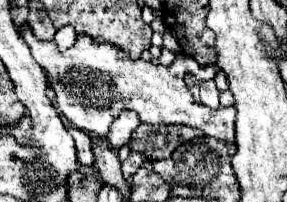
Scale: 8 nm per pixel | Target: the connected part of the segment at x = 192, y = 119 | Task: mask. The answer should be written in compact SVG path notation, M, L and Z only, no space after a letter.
M19 27L25 43L31 49L33 59L47 71L49 83L59 83L55 105L77 127L95 137L105 139L111 123L119 117L119 111L129 109L139 113L143 123L151 125L189 125L201 129L207 137L235 143L235 107L211 109L197 105L191 91L185 87L183 75L193 73L201 79L213 79L217 67L201 67L195 59L179 53L173 65L153 65L143 59L129 59L125 51L109 43L93 43L89 37L79 37L71 49L59 53L53 41L39 41L29 27Z

